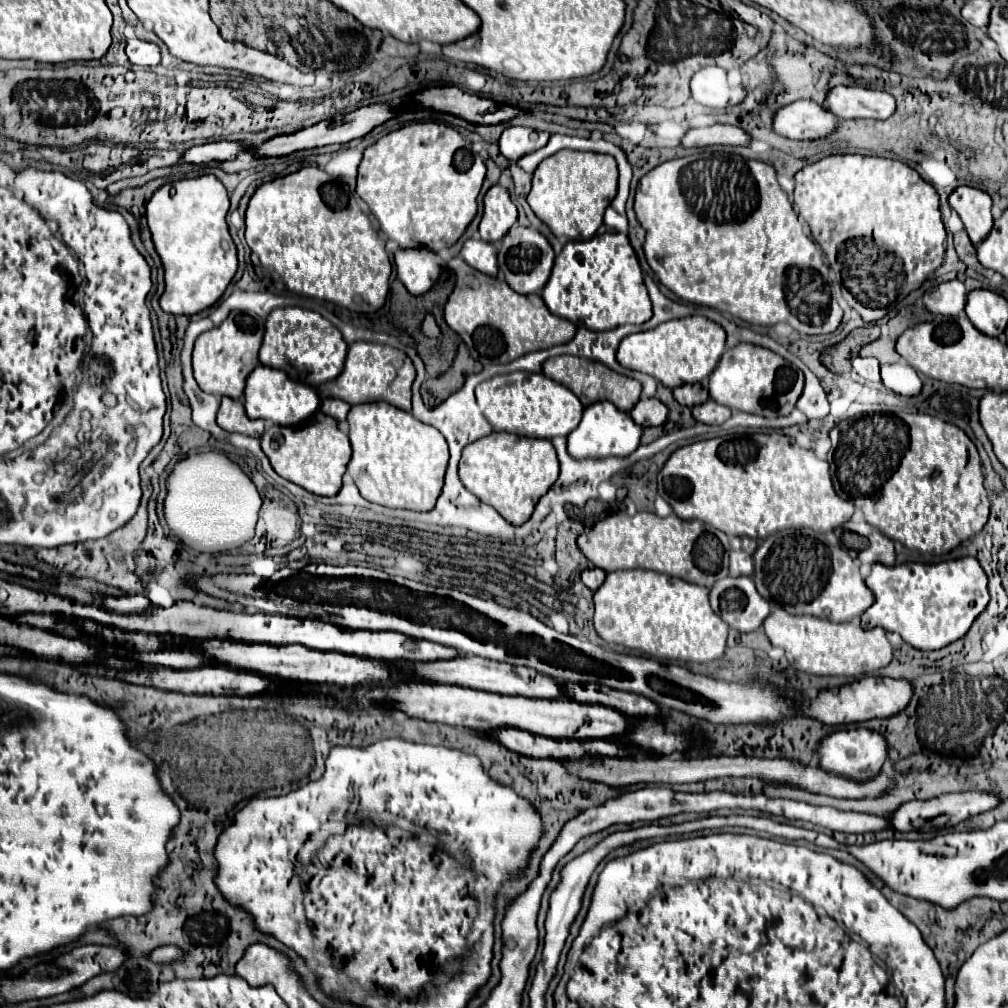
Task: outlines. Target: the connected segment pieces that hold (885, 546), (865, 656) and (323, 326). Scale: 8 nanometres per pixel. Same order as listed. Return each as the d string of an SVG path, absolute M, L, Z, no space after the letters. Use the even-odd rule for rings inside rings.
M863 524L857 534L861 534L867 542L867 546L857 552L859 562L863 562L863 564L885 564L885 566L895 564L893 540L889 540L887 536L883 536L879 530L871 528L869 524Z
M777 608L763 622L765 634L773 646L785 650L789 664L801 672L825 676L861 676L887 666L893 658L893 648L883 628L863 630L853 624L835 624L817 616L793 616Z
M277 308L269 314L265 328L265 338L259 350L259 362L263 366L279 368L293 380L313 388L335 380L343 372L347 342L343 340L341 332L321 314L303 308Z

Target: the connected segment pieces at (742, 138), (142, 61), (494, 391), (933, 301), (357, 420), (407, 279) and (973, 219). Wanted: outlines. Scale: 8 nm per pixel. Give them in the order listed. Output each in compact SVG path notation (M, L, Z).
M715 124L715 126L689 130L681 144L685 148L701 148L701 146L713 146L713 144L747 146L749 140L751 140L751 136L743 128L729 126L729 124Z
M139 38L127 40L125 52L129 56L129 62L137 64L137 66L149 66L151 68L151 66L157 66L161 60L157 44L151 44L151 42L145 42Z
M513 372L507 376L495 376L481 382L475 388L475 396L493 432L551 440L555 436L567 436L569 432L573 432L579 426L583 414L583 404L579 402L579 398L563 384L549 380L545 374Z
M959 280L943 282L931 288L927 294L923 294L925 308L933 316L957 316L965 308L965 298L965 286Z
M387 402L359 404L349 410L349 440L353 456L347 466L361 496L387 508L407 508L429 512L443 488L445 466L449 460L447 442L433 426L423 426L413 414Z
M407 248L395 252L397 278L415 296L425 294L435 284L443 264L445 262L427 248Z
M959 186L949 196L949 204L963 220L973 244L979 244L989 236L993 228L993 218L991 218L991 196L987 192L969 186Z

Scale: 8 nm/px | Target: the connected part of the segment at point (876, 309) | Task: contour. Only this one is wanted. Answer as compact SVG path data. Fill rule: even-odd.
M837 154L799 170L795 174L795 184L795 208L807 220L825 256L841 264L841 284L853 296L849 306L855 308L863 320L873 322L889 314L941 266L945 228L939 212L939 194L907 164L875 156Z

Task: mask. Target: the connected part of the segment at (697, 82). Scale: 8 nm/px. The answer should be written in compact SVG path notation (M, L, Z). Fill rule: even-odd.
M707 66L693 76L691 94L693 94L693 100L703 106L729 110L745 100L747 90L741 84L733 86L727 80L727 70L719 66Z

